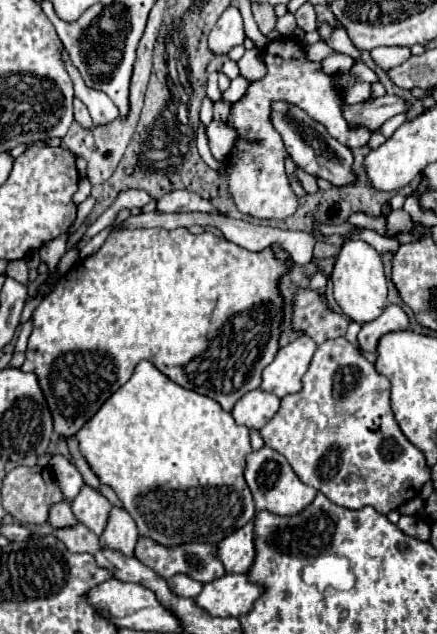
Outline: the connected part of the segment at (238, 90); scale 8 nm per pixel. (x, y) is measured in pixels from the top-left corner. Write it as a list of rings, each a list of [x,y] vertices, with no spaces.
[[[239,75],[237,79],[233,79],[233,81],[231,81],[231,87],[223,93],[223,101],[231,101],[231,103],[239,101],[239,99],[245,95],[245,91],[247,91],[247,87],[249,87],[249,85],[251,85],[251,81]]]

